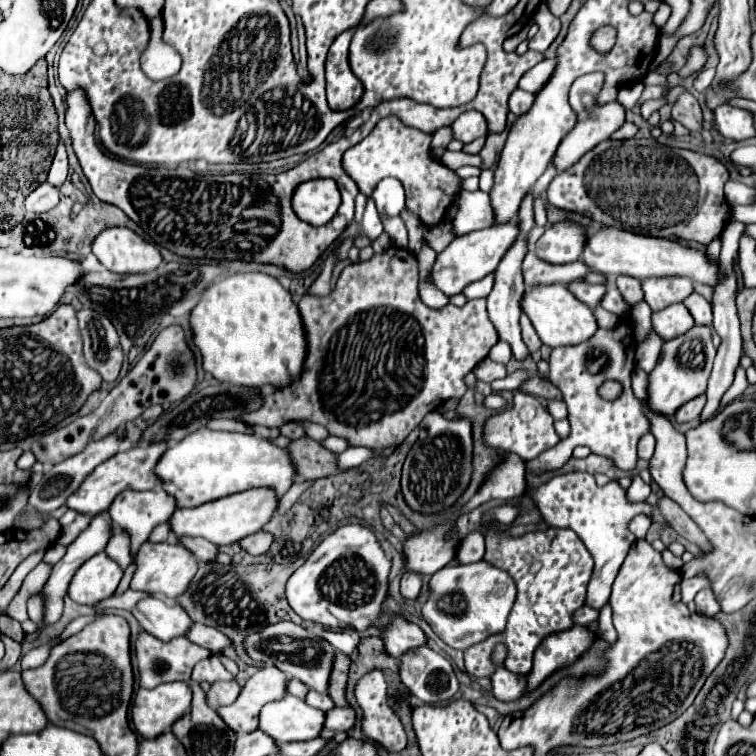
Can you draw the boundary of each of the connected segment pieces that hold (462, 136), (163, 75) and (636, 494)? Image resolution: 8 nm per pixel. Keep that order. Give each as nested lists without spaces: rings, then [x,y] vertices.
[[[465,111],[461,113],[461,117],[457,117],[451,125],[455,139],[469,143],[477,137],[485,137],[487,135],[487,119],[479,113],[479,111]]]
[[[145,51],[141,55],[141,69],[153,81],[169,79],[181,69],[181,55],[177,51]]]
[[[633,475],[631,477],[631,485],[627,489],[627,501],[631,503],[641,503],[649,497],[651,493],[650,484],[643,483],[643,479],[639,475]]]

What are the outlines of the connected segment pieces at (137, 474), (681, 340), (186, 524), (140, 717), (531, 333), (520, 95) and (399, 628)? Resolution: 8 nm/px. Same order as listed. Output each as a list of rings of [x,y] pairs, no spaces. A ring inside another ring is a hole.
[[[155,441],[145,445],[137,445],[129,451],[117,453],[113,457],[109,457],[105,463],[101,463],[81,485],[81,489],[77,489],[69,501],[67,507],[75,509],[79,513],[87,513],[87,515],[97,515],[105,509],[109,509],[111,501],[115,499],[115,495],[119,495],[125,489],[137,489],[137,491],[145,491],[145,489],[155,489],[161,485],[161,479],[155,475],[155,465],[159,463],[161,455],[169,449],[167,441]]]
[[[701,325],[693,327],[689,333],[681,337],[665,341],[659,363],[649,373],[649,385],[647,385],[649,409],[653,413],[673,417],[681,405],[685,405],[693,397],[703,395],[707,389],[709,373],[713,369],[713,359],[715,359],[715,347],[711,343],[711,329],[705,329]]]
[[[249,489],[229,497],[221,497],[199,507],[191,509],[175,509],[173,517],[167,521],[171,527],[171,535],[175,539],[181,537],[203,537],[215,545],[231,545],[257,533],[271,517],[277,507],[277,497],[273,497],[273,489]]]
[[[165,683],[155,689],[139,689],[131,719],[143,739],[157,739],[171,725],[191,709],[191,687],[189,683]]]
[[[525,313],[521,315],[521,329],[523,329],[523,339],[525,339],[525,343],[529,345],[529,351],[531,351],[531,353],[539,351],[539,349],[541,349],[541,339],[537,337],[537,333],[535,333],[535,329],[533,329],[533,323],[529,321],[529,317],[527,317]]]
[[[515,89],[511,93],[511,99],[509,99],[509,109],[519,117],[523,111],[527,111],[531,105],[533,105],[533,95],[523,91],[523,89]]]
[[[393,617],[393,621],[389,623],[389,629],[385,631],[383,641],[385,641],[385,649],[391,657],[401,657],[409,649],[427,645],[427,637],[425,637],[423,629],[401,617]]]

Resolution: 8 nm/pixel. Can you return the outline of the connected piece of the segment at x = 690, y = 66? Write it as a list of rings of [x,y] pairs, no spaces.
[[[693,47],[693,49],[691,49],[691,55],[689,55],[689,59],[687,59],[687,65],[679,71],[679,75],[681,75],[681,77],[687,77],[687,75],[691,75],[693,71],[699,71],[699,69],[703,67],[705,59],[707,59],[705,49],[703,49],[703,47]]]

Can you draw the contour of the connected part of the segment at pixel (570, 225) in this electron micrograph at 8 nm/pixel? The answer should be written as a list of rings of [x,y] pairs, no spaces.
[[[557,221],[547,227],[547,231],[541,235],[541,239],[535,245],[537,257],[543,261],[553,261],[555,265],[559,263],[571,263],[577,261],[583,255],[585,243],[587,243],[587,229],[573,221]]]

